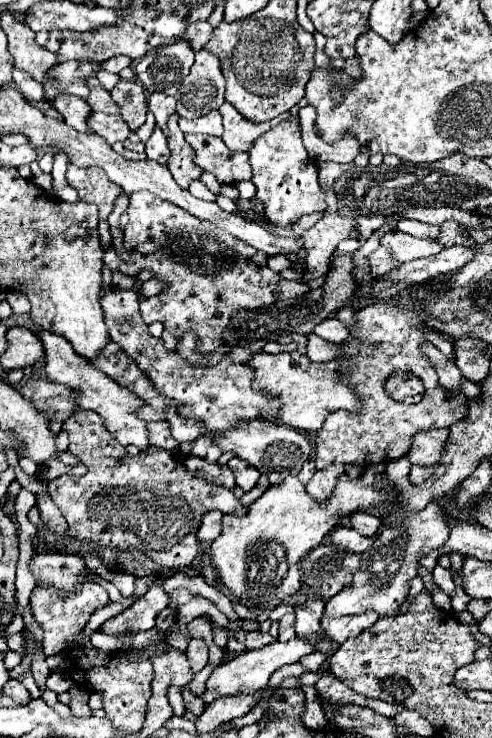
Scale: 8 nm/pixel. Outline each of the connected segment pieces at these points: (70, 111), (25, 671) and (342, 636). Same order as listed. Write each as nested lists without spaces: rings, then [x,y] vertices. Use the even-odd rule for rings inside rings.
[[[60,95],[52,101],[52,107],[64,117],[64,123],[74,127],[80,133],[92,133],[88,127],[88,117],[92,115],[90,105],[86,105],[84,99],[72,97],[72,95]]]
[[[30,640],[26,644],[27,655],[22,659],[20,666],[15,667],[9,671],[10,679],[16,679],[22,682],[26,689],[28,689],[32,699],[37,699],[41,697],[42,693],[35,683],[32,675],[29,671],[31,664],[31,657],[34,653],[34,647]]]
[[[362,613],[358,617],[338,617],[338,619],[322,619],[322,629],[328,639],[332,639],[336,645],[342,645],[346,639],[358,637],[362,631],[370,629],[378,621],[378,613]]]

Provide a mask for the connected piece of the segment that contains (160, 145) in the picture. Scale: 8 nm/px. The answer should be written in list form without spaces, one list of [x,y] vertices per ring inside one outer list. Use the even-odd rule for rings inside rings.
[[[154,125],[154,131],[150,135],[150,139],[146,141],[146,155],[148,159],[156,159],[158,163],[166,163],[170,157],[170,149],[166,145],[166,135],[162,133],[162,129],[158,129],[158,125]]]

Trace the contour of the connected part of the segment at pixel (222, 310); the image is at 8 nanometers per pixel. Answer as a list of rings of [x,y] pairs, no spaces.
[[[130,193],[130,207],[126,213],[130,221],[122,227],[124,247],[134,257],[132,261],[120,261],[120,273],[138,275],[140,271],[150,269],[164,285],[162,293],[140,299],[144,323],[162,321],[178,339],[182,339],[188,329],[194,329],[202,343],[196,347],[198,353],[212,353],[222,345],[228,317],[238,309],[258,309],[310,291],[306,283],[282,279],[266,265],[258,265],[250,259],[232,261],[226,255],[224,243],[212,239],[212,225],[208,221],[196,219],[186,213],[186,209],[154,197],[154,193]]]

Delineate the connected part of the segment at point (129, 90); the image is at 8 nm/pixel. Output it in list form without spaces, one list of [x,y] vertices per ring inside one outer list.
[[[120,79],[118,85],[110,91],[110,97],[114,97],[114,103],[122,109],[122,117],[126,125],[136,131],[146,121],[146,91],[136,81],[124,81]]]

